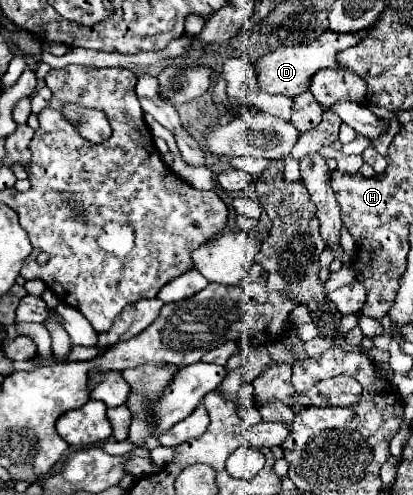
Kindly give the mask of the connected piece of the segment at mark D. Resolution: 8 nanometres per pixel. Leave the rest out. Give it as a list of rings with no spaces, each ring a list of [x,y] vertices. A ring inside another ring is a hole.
[[[325,31],[321,37],[317,37],[313,43],[309,45],[297,45],[297,47],[279,47],[277,51],[261,57],[255,63],[255,71],[257,71],[257,85],[261,91],[265,93],[281,93],[287,97],[295,97],[303,91],[307,91],[307,81],[311,79],[311,73],[317,73],[319,69],[335,69],[337,59],[335,55],[351,45],[357,45],[359,39],[363,37],[363,31],[359,33],[351,33],[351,35],[341,35],[341,33],[333,33],[333,31]]]

